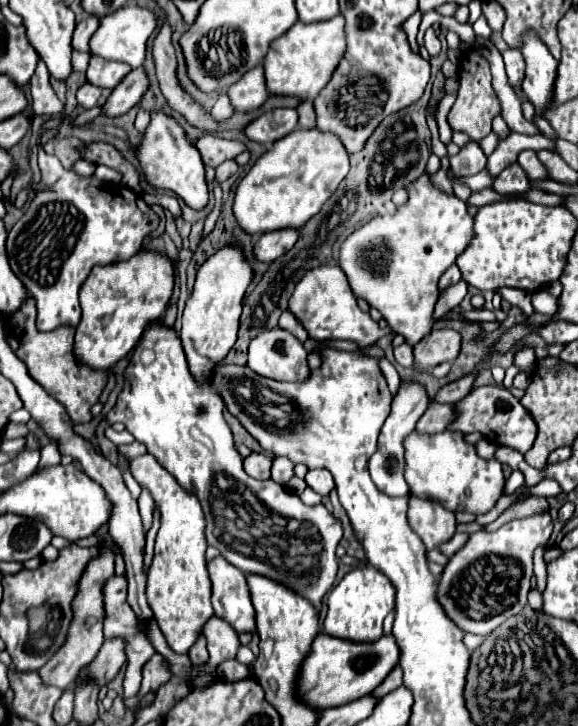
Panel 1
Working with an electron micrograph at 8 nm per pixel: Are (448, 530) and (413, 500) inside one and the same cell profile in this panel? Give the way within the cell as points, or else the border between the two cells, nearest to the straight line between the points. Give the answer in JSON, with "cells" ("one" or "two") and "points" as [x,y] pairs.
{"cells":"one","points":[[423,523]]}

